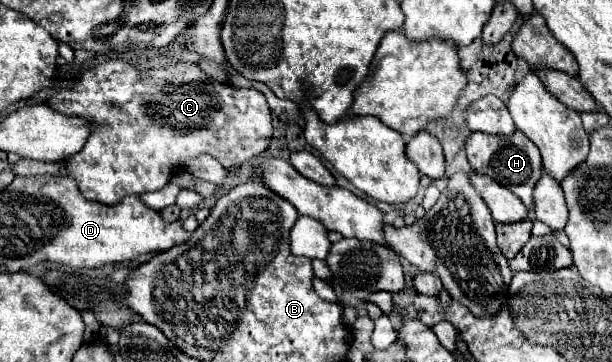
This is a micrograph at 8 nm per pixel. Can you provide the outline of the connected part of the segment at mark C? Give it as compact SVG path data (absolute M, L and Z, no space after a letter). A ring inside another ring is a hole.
M107 60L103 62L101 66L97 66L95 70L87 70L75 84L71 90L61 90L55 94L55 98L49 100L49 106L61 114L67 114L67 116L81 116L89 122L95 124L85 148L79 152L79 154L73 154L71 158L65 160L67 168L65 172L61 174L67 174L67 176L73 176L77 182L79 182L79 188L83 192L85 198L89 200L97 200L101 204L115 204L119 202L123 196L127 194L145 194L145 192L157 192L161 190L171 174L179 168L177 164L181 160L189 160L193 156L199 156L199 154L211 154L213 158L217 158L225 168L237 168L241 166L243 162L251 160L253 156L265 152L271 144L271 138L273 138L273 124L271 124L271 112L269 112L269 106L267 106L267 100L265 96L259 92L259 90L253 90L253 88L235 88L235 86L223 86L223 84L217 84L217 82L201 82L201 84L179 84L177 80L177 70L179 70L179 64L169 70L169 68L155 68L155 70L147 70L147 72L141 72L137 70L135 66L131 66L129 62L125 60Z

